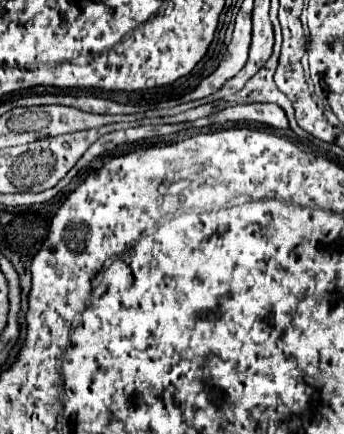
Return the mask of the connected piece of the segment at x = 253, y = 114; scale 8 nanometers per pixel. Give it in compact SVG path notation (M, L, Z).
M251 103L251 105L233 105L227 109L221 109L219 113L213 113L207 117L207 125L215 123L227 123L227 121L255 121L263 125L271 125L275 129L287 129L287 116L279 105L273 103Z

